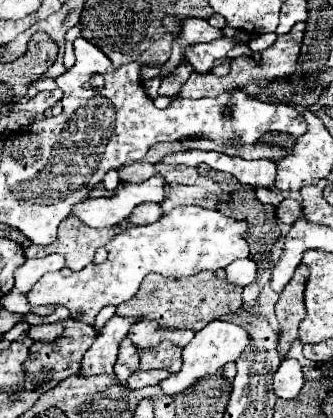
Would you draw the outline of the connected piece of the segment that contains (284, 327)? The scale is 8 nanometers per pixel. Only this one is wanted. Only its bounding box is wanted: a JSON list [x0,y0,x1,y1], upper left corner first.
[275,266,305,360]

